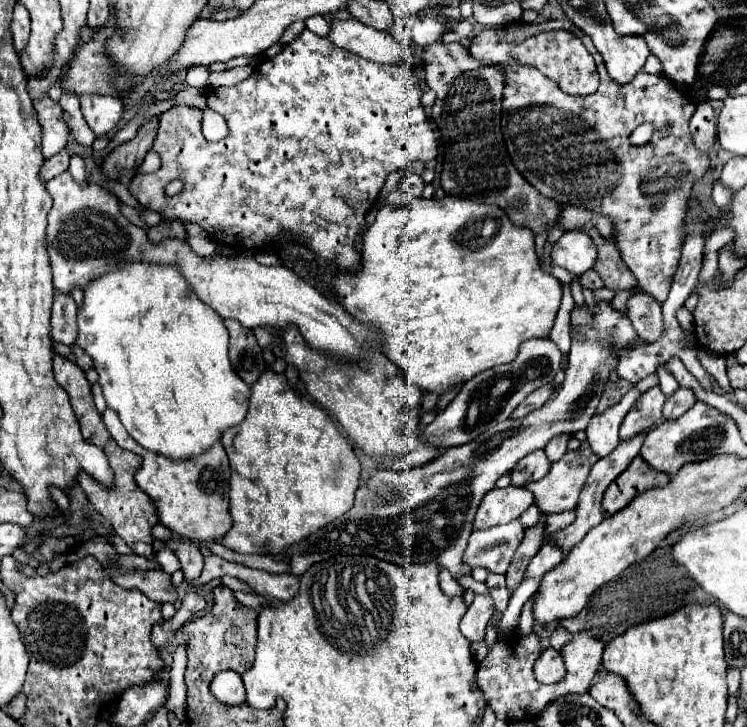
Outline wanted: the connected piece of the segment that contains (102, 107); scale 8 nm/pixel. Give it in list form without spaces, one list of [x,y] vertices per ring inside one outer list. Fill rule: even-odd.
[[[87,94],[81,98],[81,112],[89,124],[89,128],[99,138],[107,134],[123,116],[123,102],[113,96],[97,96]]]

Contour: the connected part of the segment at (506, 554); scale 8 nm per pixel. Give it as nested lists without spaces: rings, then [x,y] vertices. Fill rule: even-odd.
[[[519,518],[501,526],[473,530],[463,562],[469,566],[483,566],[489,572],[505,574],[517,546],[523,540],[523,534],[525,530]]]

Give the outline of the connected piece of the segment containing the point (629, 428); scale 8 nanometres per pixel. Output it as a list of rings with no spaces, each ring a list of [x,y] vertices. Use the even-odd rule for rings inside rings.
[[[653,386],[647,392],[643,392],[643,396],[637,398],[637,402],[633,404],[633,408],[629,410],[629,414],[623,420],[623,428],[619,430],[621,440],[627,440],[627,438],[659,424],[663,420],[663,416],[661,416],[663,402],[665,402],[665,396],[659,392],[659,386]]]

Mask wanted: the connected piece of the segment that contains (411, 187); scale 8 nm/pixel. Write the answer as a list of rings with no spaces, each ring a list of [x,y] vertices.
[[[409,172],[399,180],[399,190],[407,192],[409,196],[421,196],[423,186],[425,186],[423,178],[419,174],[415,174],[415,172]]]

